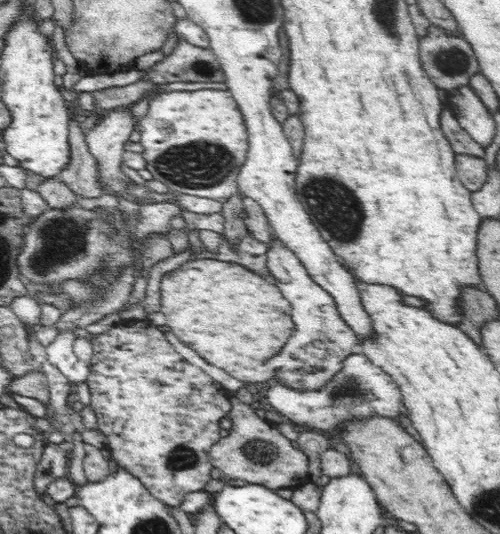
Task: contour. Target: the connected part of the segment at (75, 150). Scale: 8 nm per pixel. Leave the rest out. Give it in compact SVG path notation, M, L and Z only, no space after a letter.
M71 91L68 95L70 162L58 174L57 179L78 196L98 199L105 193L104 188L98 185L99 172L96 157L90 153L85 142L85 134L79 125L82 118L80 117L78 94L79 92Z

